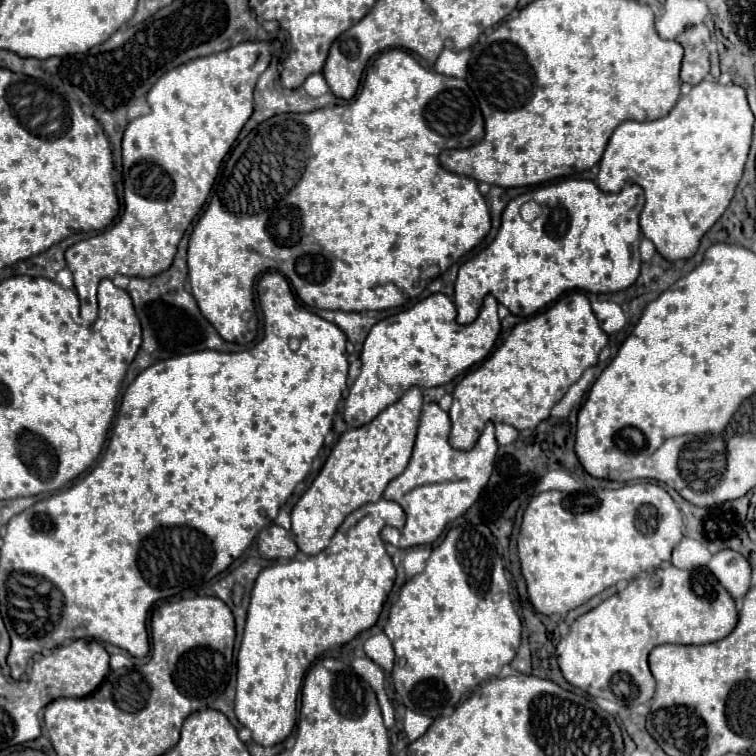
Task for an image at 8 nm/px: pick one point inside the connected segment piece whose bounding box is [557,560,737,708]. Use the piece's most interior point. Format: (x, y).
(605, 653)

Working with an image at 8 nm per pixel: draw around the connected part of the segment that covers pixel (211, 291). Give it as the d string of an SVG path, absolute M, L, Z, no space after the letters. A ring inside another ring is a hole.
M399 48L382 52L371 62L365 74L361 94L351 102L347 102L345 106L341 104L333 108L321 108L309 114L279 114L261 122L229 154L223 166L223 174L219 176L213 188L213 196L189 236L189 250L187 250L189 284L201 314L211 322L211 326L215 326L215 330L223 340L237 342L237 344L251 342L257 336L255 312L251 312L255 276L263 270L281 272L281 268L283 268L283 276L287 276L287 280L299 294L299 300L311 308L315 304L318 309L367 312L387 310L387 308L397 308L407 304L411 298L422 293L427 283L444 274L445 270L451 264L455 264L463 254L473 250L491 228L489 208L485 204L483 194L477 188L477 182L473 178L459 176L445 170L437 160L443 148L469 148L477 144L481 138L483 138L483 116L477 98L467 86L467 82L427 70L409 52Z

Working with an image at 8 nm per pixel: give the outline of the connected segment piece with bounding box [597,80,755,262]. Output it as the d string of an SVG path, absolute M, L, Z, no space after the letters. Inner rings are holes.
M701 80L687 96L679 98L665 118L653 122L627 120L615 128L599 162L597 186L615 192L625 184L639 184L645 190L645 208L641 212L643 236L655 244L663 258L671 262L687 260L695 254L701 236L721 218L735 194L735 186L741 180L747 162L753 122L755 118L741 86L733 82L719 84L713 80Z

